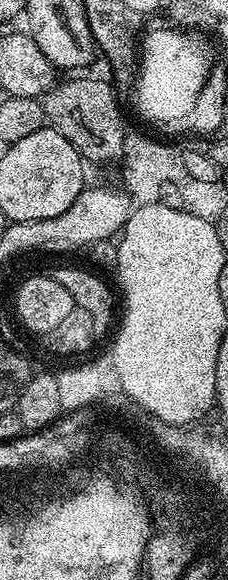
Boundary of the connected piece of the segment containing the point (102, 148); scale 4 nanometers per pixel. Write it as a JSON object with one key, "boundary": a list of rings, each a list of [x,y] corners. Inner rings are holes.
{"boundary":[[[84,75],[73,76],[76,77],[73,81],[61,80],[44,94],[42,104],[44,106],[45,122],[51,128],[58,130],[80,152],[81,158],[85,162],[108,161],[111,157],[117,157],[117,159],[123,158],[123,139],[126,132],[126,125],[124,125],[123,115],[120,114],[122,102],[117,97],[111,80],[104,79],[104,81],[99,81],[96,77],[80,76]]]}

